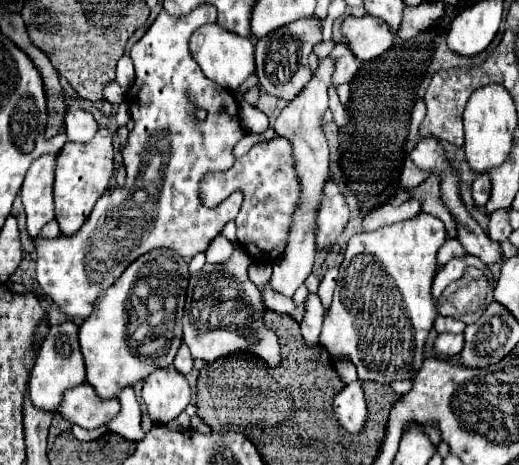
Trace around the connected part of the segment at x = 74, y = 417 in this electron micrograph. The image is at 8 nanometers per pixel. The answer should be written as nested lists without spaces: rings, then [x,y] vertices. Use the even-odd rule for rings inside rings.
[[[81,383],[79,387],[65,391],[61,399],[61,407],[57,407],[57,413],[63,419],[77,423],[85,429],[107,425],[115,417],[117,411],[119,411],[119,401],[99,399],[89,383]]]

